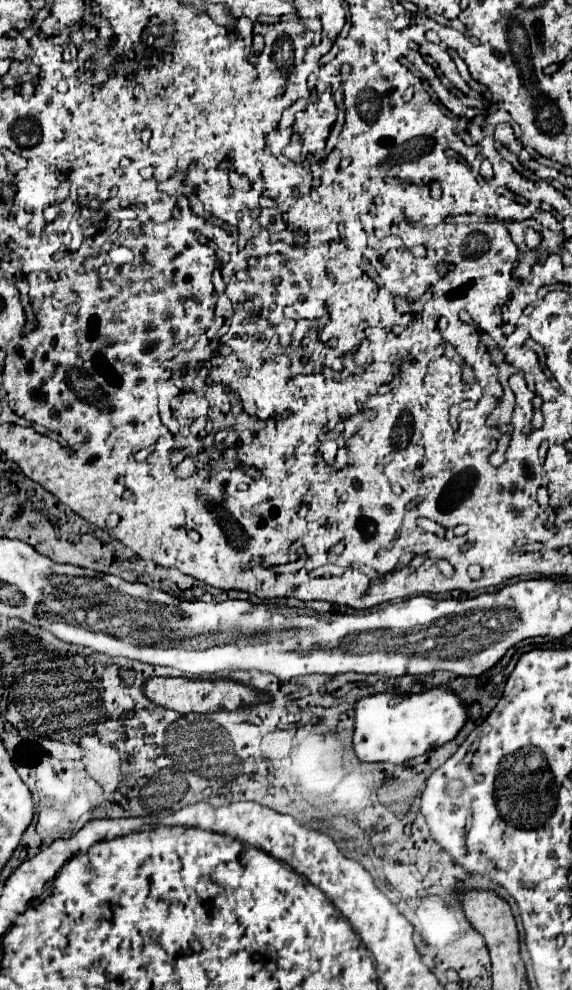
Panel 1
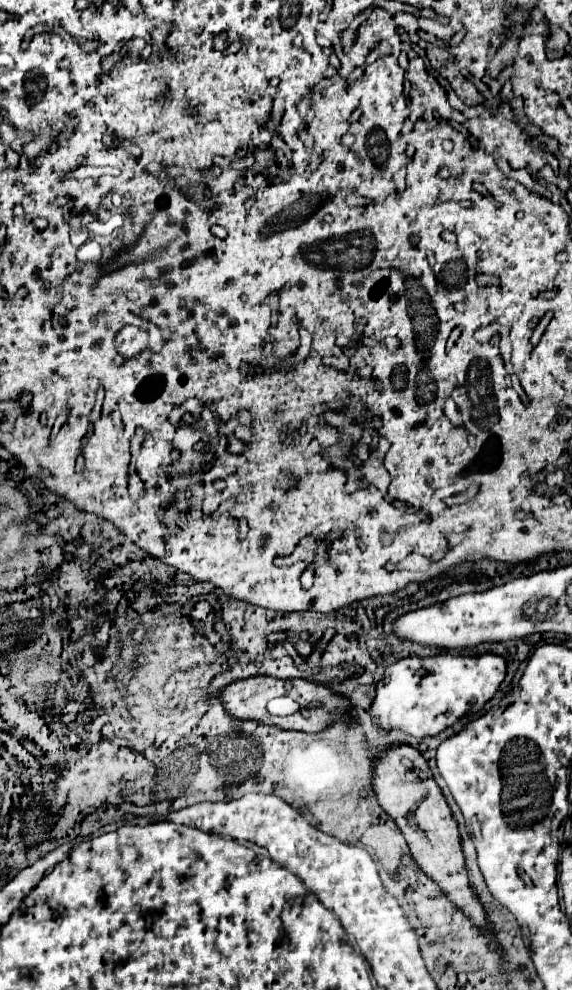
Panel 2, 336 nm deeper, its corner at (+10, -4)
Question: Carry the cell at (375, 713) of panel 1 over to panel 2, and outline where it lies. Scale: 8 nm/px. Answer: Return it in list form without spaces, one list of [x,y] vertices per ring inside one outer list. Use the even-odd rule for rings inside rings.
[[[484,653],[480,657],[464,655],[434,655],[434,657],[406,657],[386,667],[384,677],[378,683],[372,715],[386,731],[404,729],[414,737],[438,735],[446,727],[454,725],[462,715],[480,711],[498,691],[506,677],[506,661],[496,653]]]

